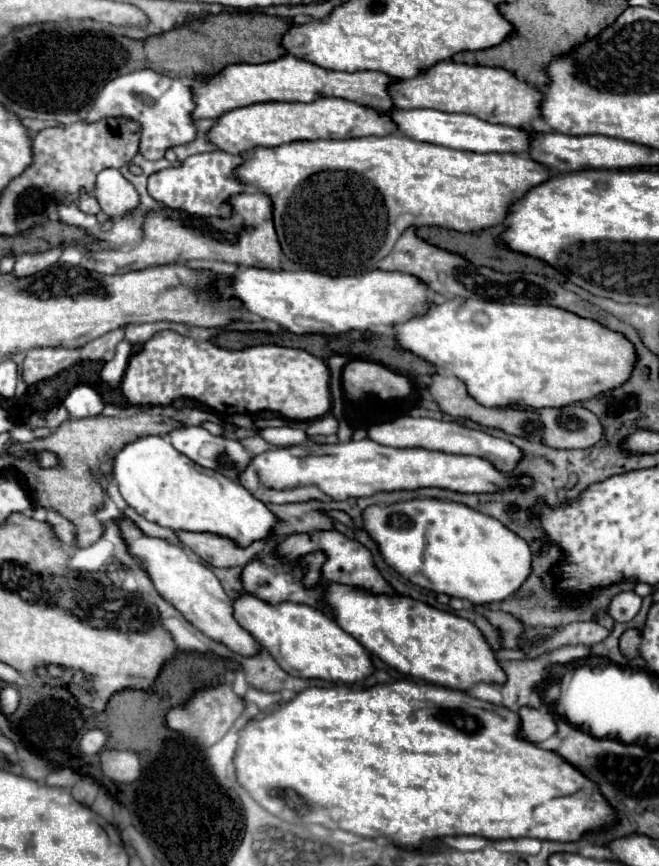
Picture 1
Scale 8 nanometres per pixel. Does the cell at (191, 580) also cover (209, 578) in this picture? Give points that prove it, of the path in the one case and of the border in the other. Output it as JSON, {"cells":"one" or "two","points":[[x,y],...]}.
{"cells":"one","points":[[200,577]]}

